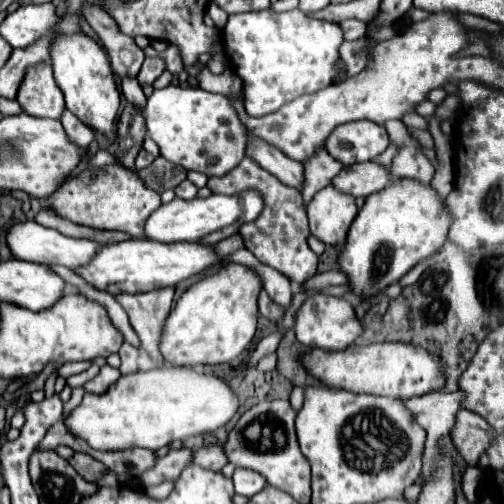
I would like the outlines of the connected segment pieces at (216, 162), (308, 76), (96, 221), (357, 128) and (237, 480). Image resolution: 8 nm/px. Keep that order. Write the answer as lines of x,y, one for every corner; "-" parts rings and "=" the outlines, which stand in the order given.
170,84
148,96
144,118
148,136
158,144
160,156
176,166
198,170
206,176
222,176
244,158
246,128
222,94
=
262,10
230,14
222,42
232,70
242,80
246,112
266,116
302,94
326,88
336,76
334,62
338,60
338,46
344,38
338,24
310,18
300,10
=
114,164
100,170
82,170
76,178
48,196
44,204
52,206
60,216
82,226
98,230
120,230
128,232
132,238
148,238
144,234
144,222
152,214
152,210
162,204
162,200
156,190
144,186
136,170
=
356,120
340,124
326,138
326,150
344,166
368,162
380,156
390,144
384,126
370,120
=
238,468
232,476
232,482
234,482
236,494
242,494
242,496
248,496
248,498
258,494
266,486
266,480
258,472
252,472
252,470
246,470
246,468

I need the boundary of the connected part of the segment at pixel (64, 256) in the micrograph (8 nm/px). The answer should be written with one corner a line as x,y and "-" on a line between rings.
34,220
14,224
14,226
10,228
6,240
8,240
8,246
10,246
12,254
14,254
16,258
20,258
20,260
38,262
38,264
62,264
62,266
72,268
72,270
78,270
78,268
82,268
82,266
88,266
88,264
90,264
90,258
96,256
96,252
102,248
100,242
64,236
64,234
60,234
58,230
52,230
52,228
46,228
46,226
36,224

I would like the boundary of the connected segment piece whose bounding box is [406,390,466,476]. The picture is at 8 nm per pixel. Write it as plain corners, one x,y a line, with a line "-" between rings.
430,392
426,396
408,398
406,406
416,416
418,424
426,430
426,450
424,450
424,466
422,474
428,476
434,470
436,460
436,442
448,436
456,424
456,414
462,410
464,392

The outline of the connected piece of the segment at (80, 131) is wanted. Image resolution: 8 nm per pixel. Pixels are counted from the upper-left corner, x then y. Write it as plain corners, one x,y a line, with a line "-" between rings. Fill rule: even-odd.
64,110
64,118
62,118
62,126
66,130
66,136
68,140
72,140
74,144
78,144
80,148
88,146
92,140
94,140
94,130
84,126
70,110

